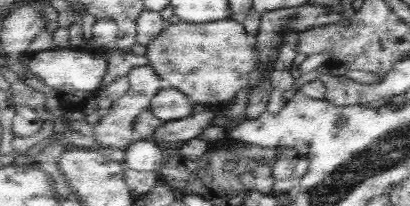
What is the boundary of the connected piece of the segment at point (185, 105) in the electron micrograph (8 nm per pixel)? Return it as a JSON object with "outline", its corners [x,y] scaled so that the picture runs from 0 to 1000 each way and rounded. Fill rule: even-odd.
{"outline":[[[563,87],[510,117],[407,117],[383,194],[359,218],[356,267],[366,335],[412,408],[412,437],[393,437],[376,466],[363,534],[388,583],[407,592],[466,563],[471,515],[461,485],[476,505],[529,505],[573,476],[578,447],[598,427],[607,350],[624,330],[617,204],[620,184]],[[417,427],[432,427],[437,447]]]}

